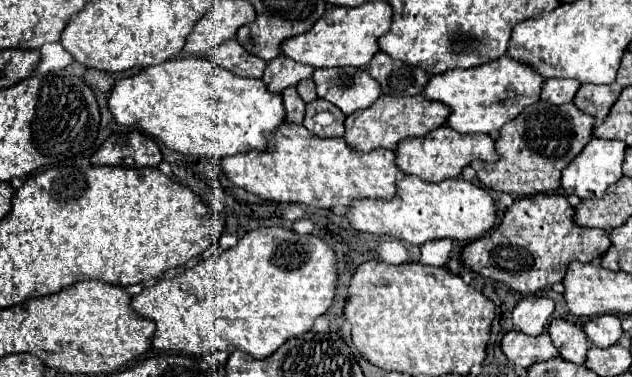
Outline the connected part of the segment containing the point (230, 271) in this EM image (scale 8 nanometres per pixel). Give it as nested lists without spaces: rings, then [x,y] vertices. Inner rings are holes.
[[[257,228],[257,230],[251,230],[247,232],[239,242],[237,246],[221,252],[219,256],[211,256],[211,258],[205,258],[201,260],[197,266],[173,276],[173,278],[161,278],[157,280],[155,284],[151,286],[145,286],[141,294],[133,296],[131,298],[131,308],[141,316],[141,318],[149,318],[155,322],[155,334],[151,338],[151,348],[155,350],[169,350],[169,352],[185,352],[185,354],[207,355],[215,350],[223,350],[227,354],[233,354],[235,350],[243,350],[247,354],[251,354],[253,358],[265,358],[269,354],[273,354],[287,338],[293,338],[293,336],[299,336],[303,332],[309,332],[311,326],[313,326],[313,320],[321,314],[327,312],[327,308],[331,306],[333,302],[333,296],[335,296],[335,274],[337,274],[337,268],[335,268],[335,254],[333,250],[323,242],[319,240],[317,236],[311,236],[311,234],[295,234],[293,230],[287,230],[287,228]]]

